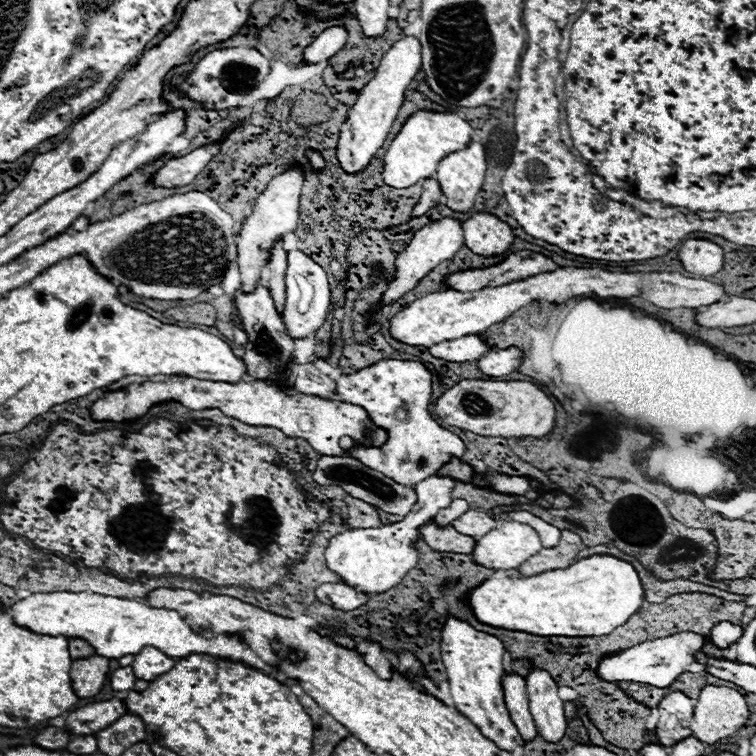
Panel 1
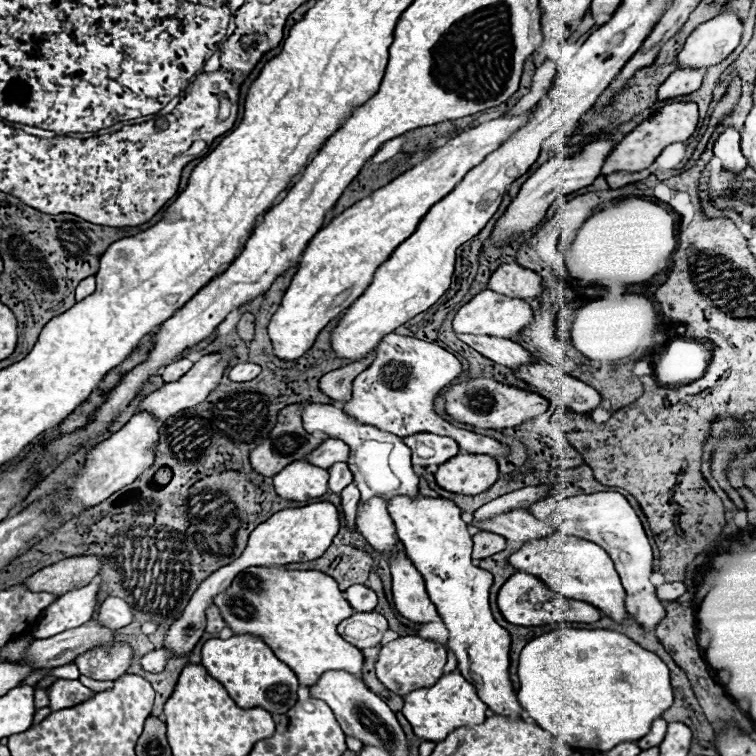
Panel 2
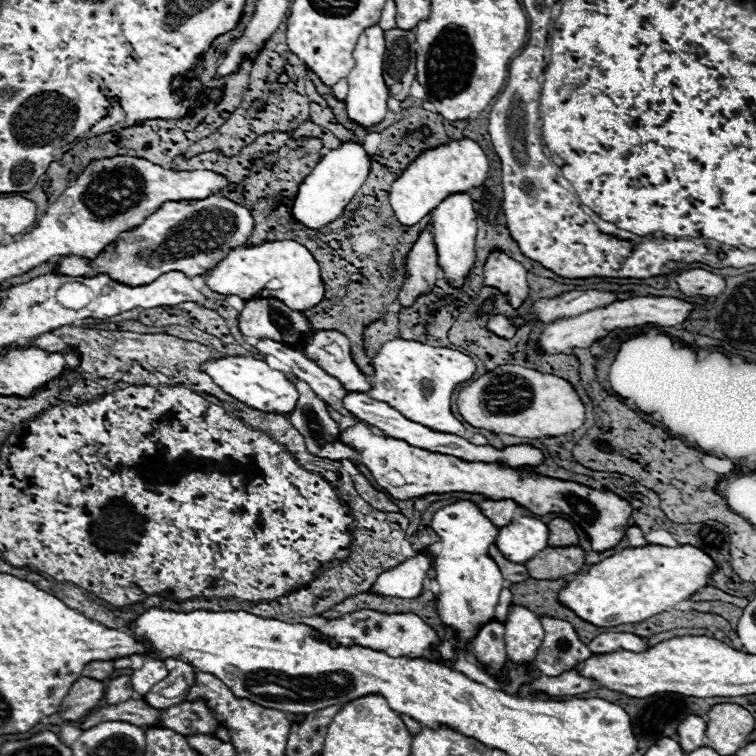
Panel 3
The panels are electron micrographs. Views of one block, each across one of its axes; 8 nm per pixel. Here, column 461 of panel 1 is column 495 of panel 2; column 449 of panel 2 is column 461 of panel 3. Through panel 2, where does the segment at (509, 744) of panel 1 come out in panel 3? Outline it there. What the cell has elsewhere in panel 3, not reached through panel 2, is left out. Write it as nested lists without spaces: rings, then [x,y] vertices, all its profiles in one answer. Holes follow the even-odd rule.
[[[458,500],[434,514],[432,530],[440,536],[442,546],[434,560],[436,582],[440,586],[436,608],[444,626],[450,624],[462,632],[464,640],[460,640],[458,646],[464,650],[468,640],[476,634],[476,628],[494,618],[494,608],[498,604],[500,590],[504,588],[502,572],[488,554],[488,548],[496,542],[500,528],[494,526],[474,502]]]

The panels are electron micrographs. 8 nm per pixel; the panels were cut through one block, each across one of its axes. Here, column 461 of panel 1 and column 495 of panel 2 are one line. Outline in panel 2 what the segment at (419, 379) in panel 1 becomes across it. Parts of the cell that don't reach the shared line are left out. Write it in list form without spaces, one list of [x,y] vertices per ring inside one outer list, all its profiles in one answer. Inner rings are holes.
[[[392,332],[380,340],[376,348],[376,360],[370,364],[370,368],[364,370],[354,380],[354,394],[352,400],[344,404],[344,412],[354,416],[362,424],[372,424],[400,438],[418,432],[434,432],[440,436],[454,438],[460,444],[462,454],[508,456],[510,446],[490,436],[482,436],[472,430],[458,428],[436,412],[434,400],[460,374],[462,374],[462,364],[448,350],[432,342],[424,342],[412,336],[400,336]]]

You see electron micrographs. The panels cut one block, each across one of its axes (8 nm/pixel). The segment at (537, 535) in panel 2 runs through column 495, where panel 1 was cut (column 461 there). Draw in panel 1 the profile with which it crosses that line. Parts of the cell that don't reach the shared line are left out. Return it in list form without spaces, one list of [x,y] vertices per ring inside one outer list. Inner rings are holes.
[[[468,510],[464,516],[460,516],[456,522],[452,522],[452,526],[460,532],[460,534],[470,534],[472,538],[482,538],[484,534],[488,534],[490,530],[494,530],[496,522],[490,514],[486,512],[476,512],[476,510]]]

